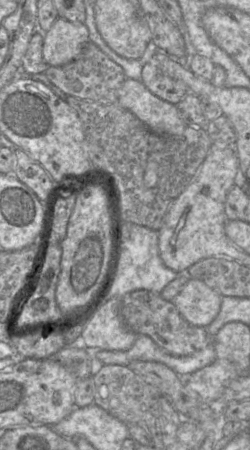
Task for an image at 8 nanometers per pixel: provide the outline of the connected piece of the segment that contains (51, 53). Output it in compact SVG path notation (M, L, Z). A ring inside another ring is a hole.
M58 18L48 31L39 30L43 40L43 59L49 66L62 66L78 57L87 42L89 30L84 23Z

